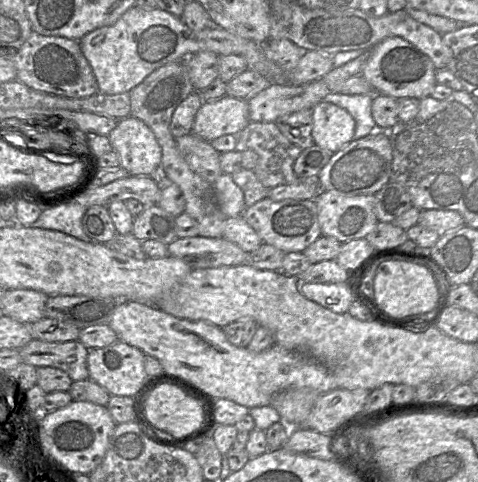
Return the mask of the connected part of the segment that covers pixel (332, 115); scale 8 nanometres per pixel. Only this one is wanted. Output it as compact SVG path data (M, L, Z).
M322 100L312 107L312 117L315 145L334 153L353 140L355 120L345 109Z

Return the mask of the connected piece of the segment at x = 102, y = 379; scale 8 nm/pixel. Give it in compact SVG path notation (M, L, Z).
M119 340L104 348L90 349L87 357L89 379L107 390L111 396L132 397L138 393L148 376L144 359L145 354L141 350Z

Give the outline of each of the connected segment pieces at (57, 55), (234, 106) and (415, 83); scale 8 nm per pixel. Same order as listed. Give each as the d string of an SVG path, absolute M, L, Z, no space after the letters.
M32 32L30 37L13 56L13 62L17 70L16 80L34 90L67 98L90 97L99 92L93 70L84 57L79 42L76 40L60 36L45 36Z
M226 94L219 99L203 101L192 125L192 134L207 142L211 142L212 140L227 134L238 136L249 122L248 100L235 98Z
M387 37L370 51L360 75L372 86L375 94L395 99L413 97L423 99L431 95L436 84L435 67L429 57L405 39Z

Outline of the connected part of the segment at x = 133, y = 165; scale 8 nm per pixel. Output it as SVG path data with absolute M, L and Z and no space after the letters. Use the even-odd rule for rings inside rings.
M128 116L118 121L117 126L108 135L112 150L120 158L120 166L132 176L159 176L162 151L151 129L141 120Z

